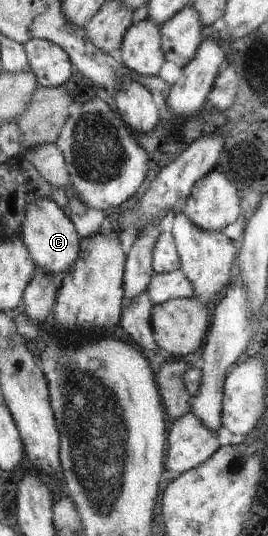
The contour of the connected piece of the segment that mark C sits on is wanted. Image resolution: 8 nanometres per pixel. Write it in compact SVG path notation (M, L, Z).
M43 197L43 199L27 205L21 235L31 257L35 259L37 267L45 269L47 273L57 277L57 280L63 279L63 275L67 271L71 271L71 267L79 259L82 237L79 235L78 228L74 224L74 220L65 215L63 208L59 208L51 197Z

